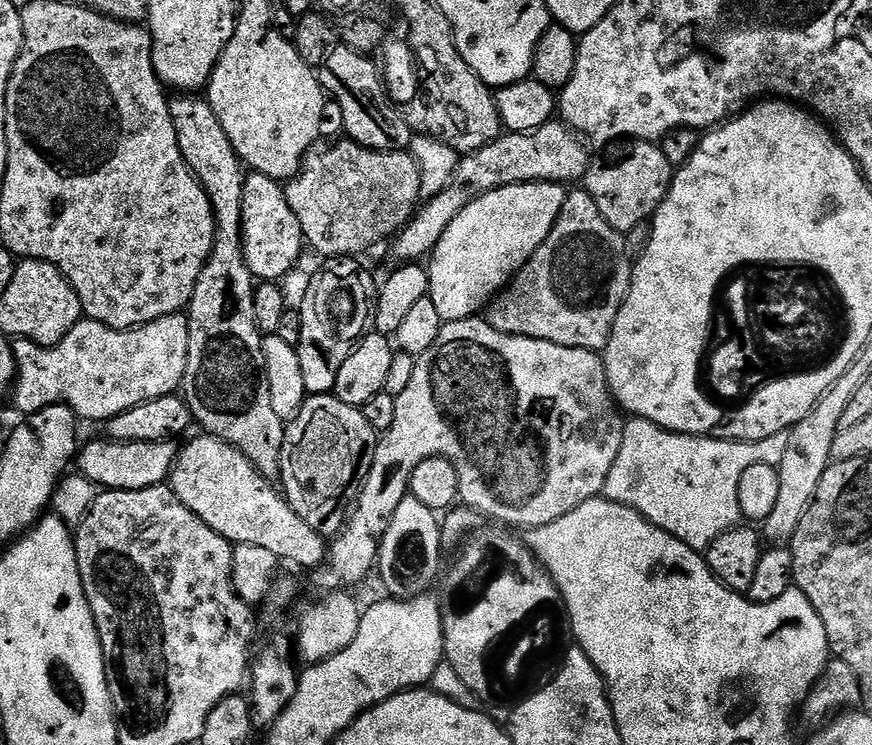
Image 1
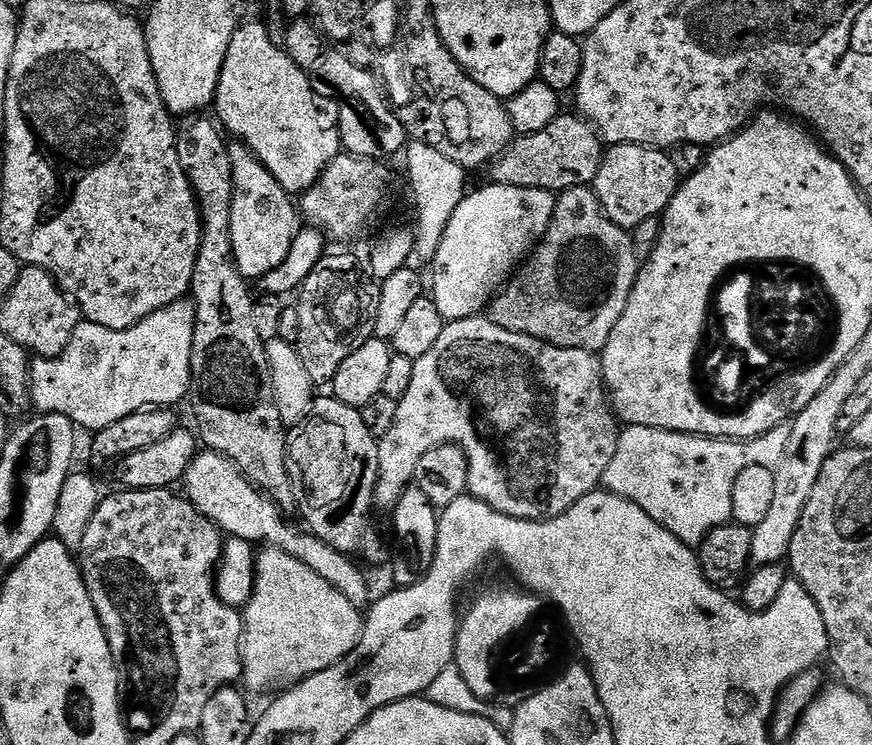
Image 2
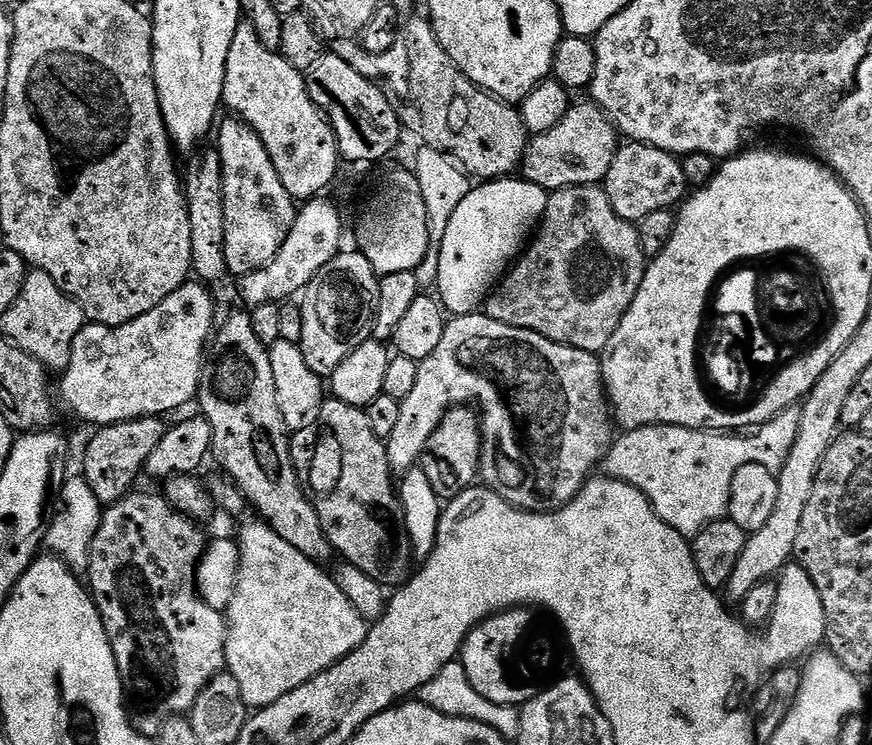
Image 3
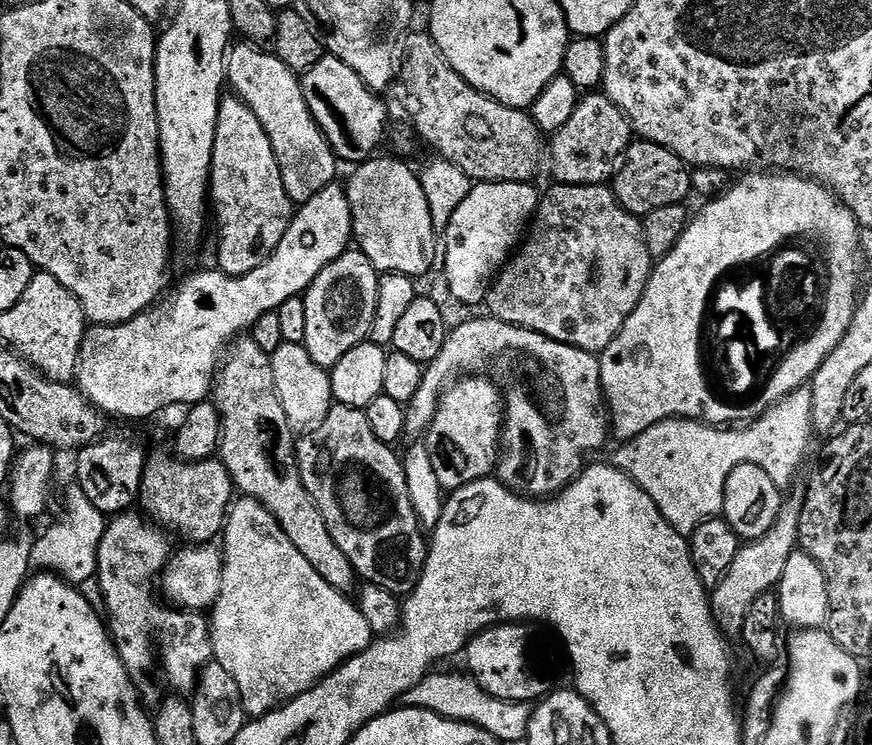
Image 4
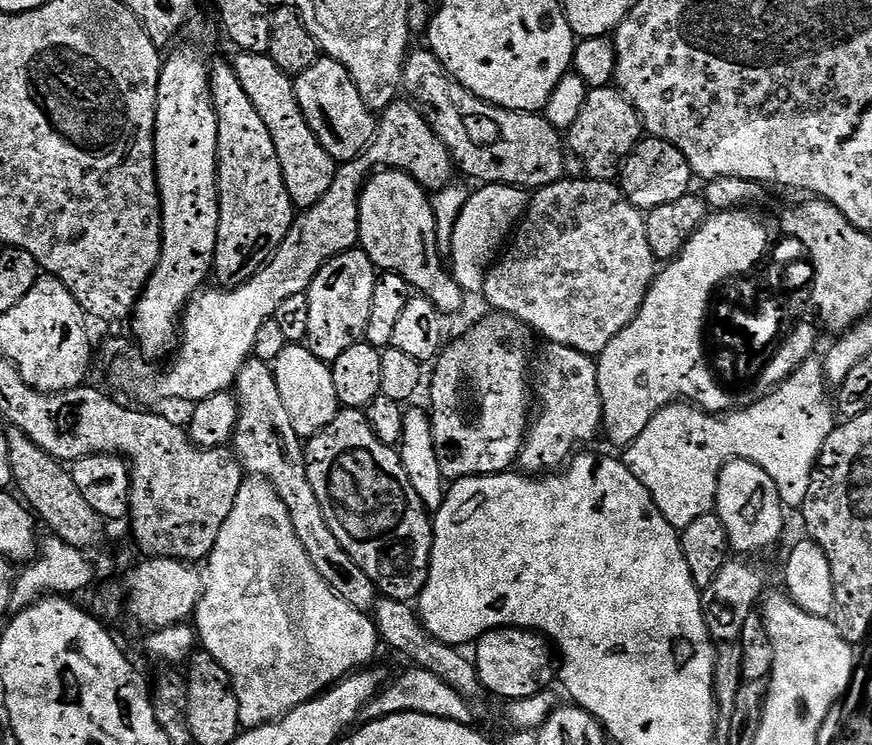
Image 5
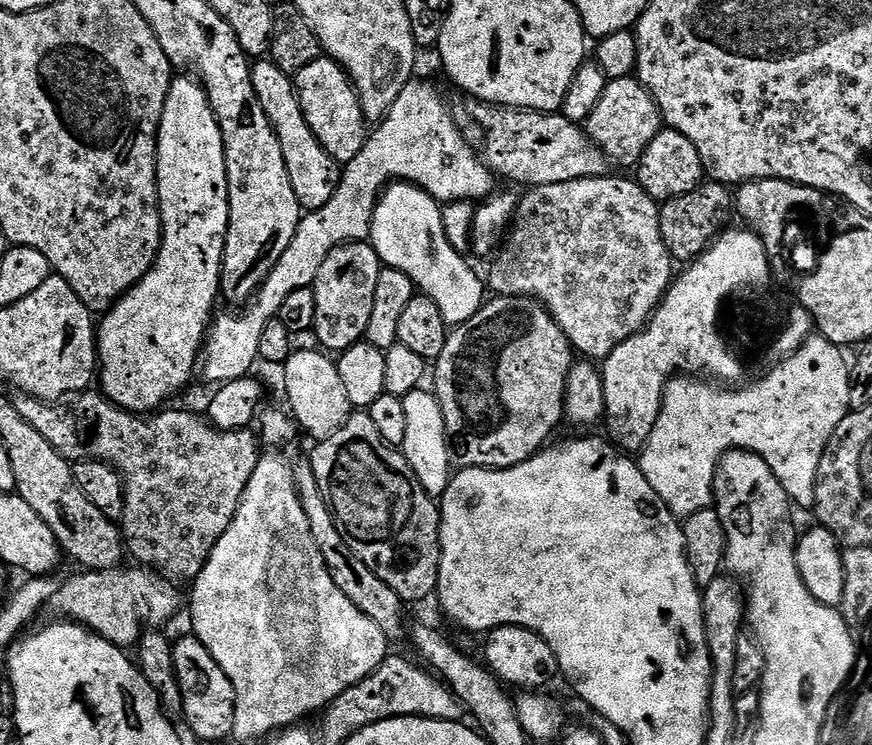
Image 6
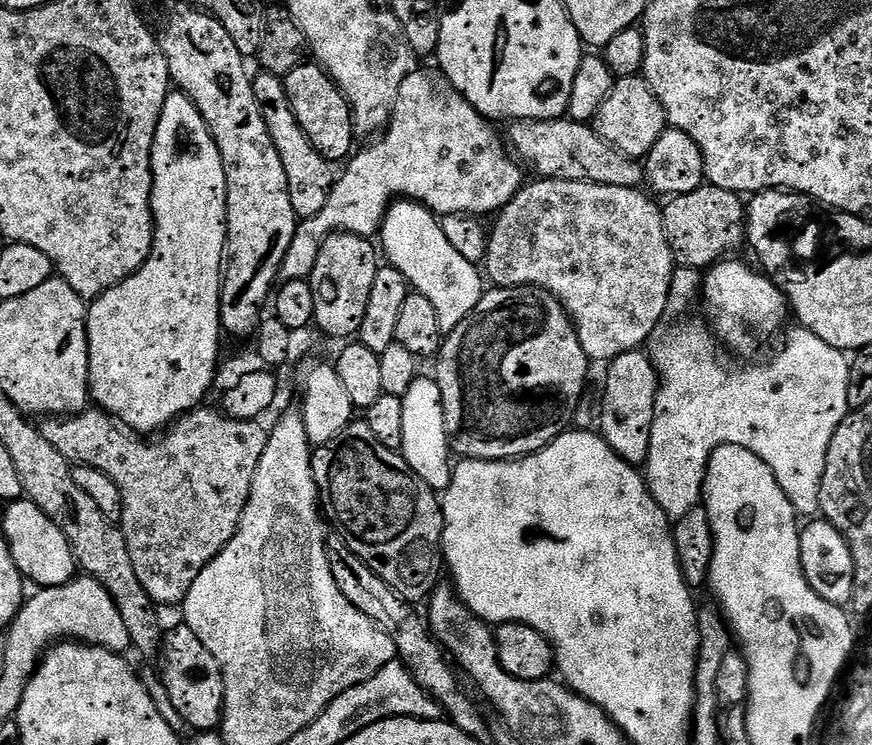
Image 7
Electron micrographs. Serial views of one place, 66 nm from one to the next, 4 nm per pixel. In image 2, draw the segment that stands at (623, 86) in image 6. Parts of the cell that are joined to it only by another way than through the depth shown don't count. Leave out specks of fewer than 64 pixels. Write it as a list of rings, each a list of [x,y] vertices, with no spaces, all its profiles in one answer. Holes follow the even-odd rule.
[[[561,114],[554,118],[554,122],[550,122],[550,126],[546,126],[546,130],[538,130],[529,136],[517,135],[512,143],[508,145],[508,149],[497,160],[492,161],[490,180],[493,184],[537,188],[538,190],[559,194],[571,188],[591,185],[595,181],[600,164],[604,160],[605,151],[605,145],[602,143],[600,134],[591,120],[579,114],[573,114],[573,116]]]

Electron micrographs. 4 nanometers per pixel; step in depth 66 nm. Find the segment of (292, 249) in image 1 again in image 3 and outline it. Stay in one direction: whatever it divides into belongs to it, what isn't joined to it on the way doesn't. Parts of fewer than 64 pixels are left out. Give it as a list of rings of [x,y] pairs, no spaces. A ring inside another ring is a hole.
[[[227,119],[219,121],[214,151],[220,155],[222,162],[222,194],[226,202],[226,266],[233,277],[239,278],[257,268],[265,268],[278,250],[282,250],[282,242],[286,242],[296,221],[298,204],[286,186],[282,186],[282,178],[278,178],[278,170],[274,170],[274,162],[270,162],[270,154],[266,154],[266,146],[262,146],[262,138],[257,132],[245,120]]]

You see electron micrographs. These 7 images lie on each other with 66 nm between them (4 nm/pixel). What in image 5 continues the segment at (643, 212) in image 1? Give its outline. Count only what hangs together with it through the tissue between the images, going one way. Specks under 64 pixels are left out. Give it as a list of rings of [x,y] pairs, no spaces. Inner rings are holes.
[[[656,136],[641,139],[636,149],[624,159],[618,173],[620,191],[635,208],[641,210],[666,206],[666,202],[678,202],[678,198],[689,195],[691,188],[688,187],[692,180],[694,181],[694,173],[682,150]]]

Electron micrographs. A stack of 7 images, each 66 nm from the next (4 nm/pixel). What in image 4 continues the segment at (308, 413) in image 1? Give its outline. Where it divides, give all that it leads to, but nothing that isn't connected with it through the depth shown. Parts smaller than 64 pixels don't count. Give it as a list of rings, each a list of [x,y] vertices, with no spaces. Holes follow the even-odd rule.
[[[333,403],[330,414],[326,414],[326,422],[299,437],[296,461],[302,482],[314,498],[326,522],[326,530],[330,530],[330,538],[334,538],[334,542],[338,542],[338,550],[350,558],[357,577],[390,590],[397,598],[404,598],[415,590],[422,578],[424,564],[428,560],[429,541],[418,514],[414,514],[414,502],[410,500],[410,490],[406,486],[406,470],[396,451],[393,445],[374,438],[367,411]]]

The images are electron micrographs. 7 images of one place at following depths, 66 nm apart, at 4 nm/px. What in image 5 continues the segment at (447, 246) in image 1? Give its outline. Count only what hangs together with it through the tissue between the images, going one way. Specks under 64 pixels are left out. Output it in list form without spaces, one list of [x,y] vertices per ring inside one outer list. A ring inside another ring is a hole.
[[[485,184],[477,189],[469,195],[462,214],[458,214],[450,249],[451,274],[468,294],[483,293],[485,275],[523,220],[530,199],[525,189],[509,184]]]

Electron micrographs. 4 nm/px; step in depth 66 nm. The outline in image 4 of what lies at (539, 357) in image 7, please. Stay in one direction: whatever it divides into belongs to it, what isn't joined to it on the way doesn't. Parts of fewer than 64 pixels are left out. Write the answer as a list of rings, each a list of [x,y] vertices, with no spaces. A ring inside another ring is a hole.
[[[468,374],[455,381],[440,398],[440,405],[428,425],[426,443],[434,475],[451,494],[467,484],[493,475],[498,464],[498,445],[504,426],[502,393],[487,375]]]

